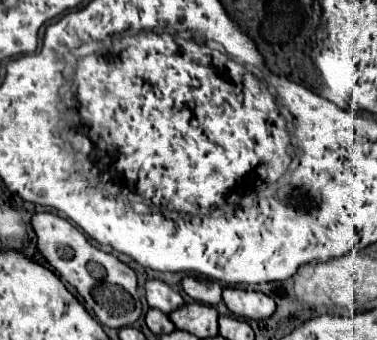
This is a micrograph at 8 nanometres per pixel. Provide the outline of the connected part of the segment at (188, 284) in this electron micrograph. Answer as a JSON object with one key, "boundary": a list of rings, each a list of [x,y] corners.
{"boundary":[[[185,277],[185,279],[181,281],[181,287],[183,287],[183,291],[185,291],[191,299],[195,299],[195,301],[199,301],[199,303],[213,305],[213,307],[215,307],[217,303],[221,303],[223,287],[221,287],[217,281],[209,279],[209,277]]]}

